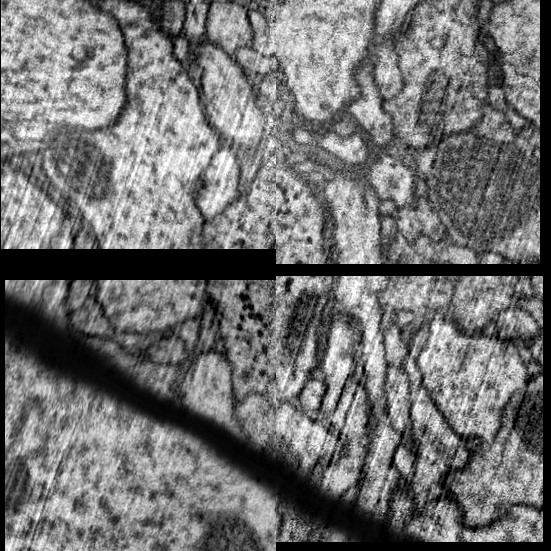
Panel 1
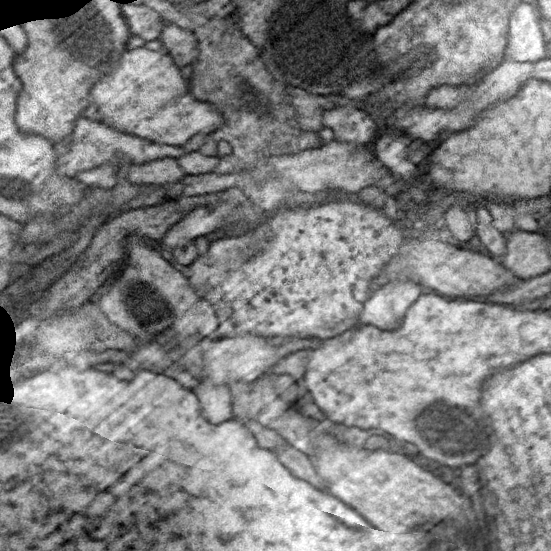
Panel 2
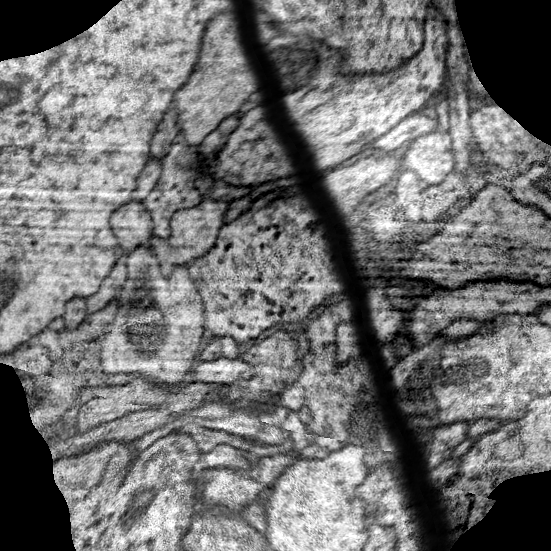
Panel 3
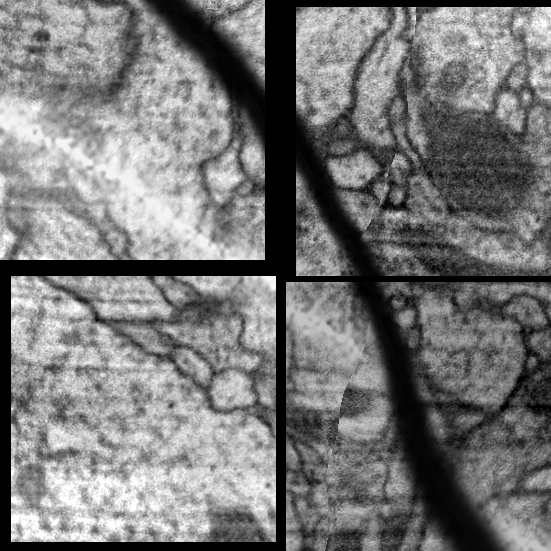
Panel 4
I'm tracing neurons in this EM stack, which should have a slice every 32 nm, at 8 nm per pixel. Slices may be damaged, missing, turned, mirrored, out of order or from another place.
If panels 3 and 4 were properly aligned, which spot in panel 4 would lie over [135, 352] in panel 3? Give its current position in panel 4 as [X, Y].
[366, 415]

